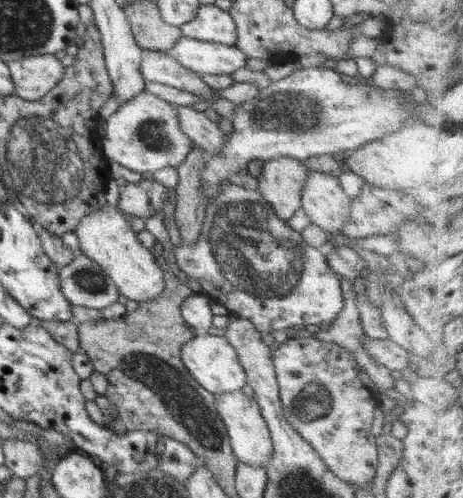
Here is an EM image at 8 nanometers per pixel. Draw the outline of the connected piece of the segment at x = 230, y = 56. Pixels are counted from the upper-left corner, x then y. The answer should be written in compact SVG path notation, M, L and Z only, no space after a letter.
M178 37L171 52L177 61L202 75L230 75L247 65L247 55L237 47Z

